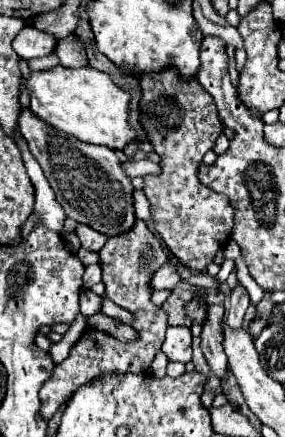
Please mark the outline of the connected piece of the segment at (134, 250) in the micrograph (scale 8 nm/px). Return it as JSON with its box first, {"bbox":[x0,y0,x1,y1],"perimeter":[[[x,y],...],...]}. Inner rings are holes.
{"bbox":[41,220,167,420],"perimeter":[[[137,220],[133,230],[113,236],[105,242],[105,246],[99,250],[101,256],[101,270],[105,284],[105,294],[121,308],[135,314],[135,320],[129,324],[137,334],[137,342],[119,342],[117,338],[87,326],[77,344],[71,348],[69,356],[53,368],[51,378],[47,378],[45,386],[41,386],[41,418],[51,420],[53,414],[69,400],[69,396],[83,384],[97,380],[105,374],[121,374],[121,372],[147,372],[149,364],[153,362],[155,354],[161,350],[161,344],[165,340],[167,330],[167,312],[161,310],[161,306],[155,306],[151,302],[153,290],[149,290],[151,276],[155,270],[159,270],[167,262],[167,254],[163,250],[161,240],[145,226],[143,220]]]}

